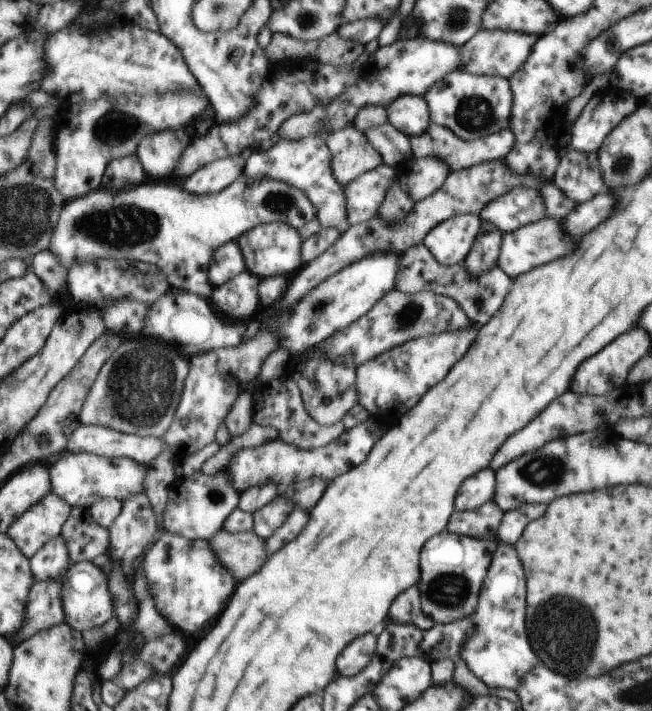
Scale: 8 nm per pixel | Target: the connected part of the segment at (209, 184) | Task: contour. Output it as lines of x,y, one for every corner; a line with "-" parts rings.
231,156
225,160
213,162
186,179
187,182
183,188
193,194
217,194
242,176
244,165
240,156

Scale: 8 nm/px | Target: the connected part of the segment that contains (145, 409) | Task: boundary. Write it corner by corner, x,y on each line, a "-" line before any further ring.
142,335
125,337
91,387
79,412
79,422
142,437
163,438
176,420
190,370
190,359
178,347

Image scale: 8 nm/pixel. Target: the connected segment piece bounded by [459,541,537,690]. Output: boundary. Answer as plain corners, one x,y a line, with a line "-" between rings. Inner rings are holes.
499,541
496,543
496,549
497,558
492,558
493,570
489,570
489,582
485,582
485,594
481,594
481,606
476,606
476,610
469,618
472,623
475,623
475,630
466,637
461,646
459,657
463,659
471,674
474,674
477,680
481,680
487,688
515,690
523,680
524,674
535,666
537,658
529,646
525,626
523,626
526,588
520,558
514,545
509,543

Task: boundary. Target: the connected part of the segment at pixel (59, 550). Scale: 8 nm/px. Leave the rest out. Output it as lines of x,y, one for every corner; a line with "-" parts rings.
63,535
52,538
31,560
37,581
63,577
72,565
66,538

